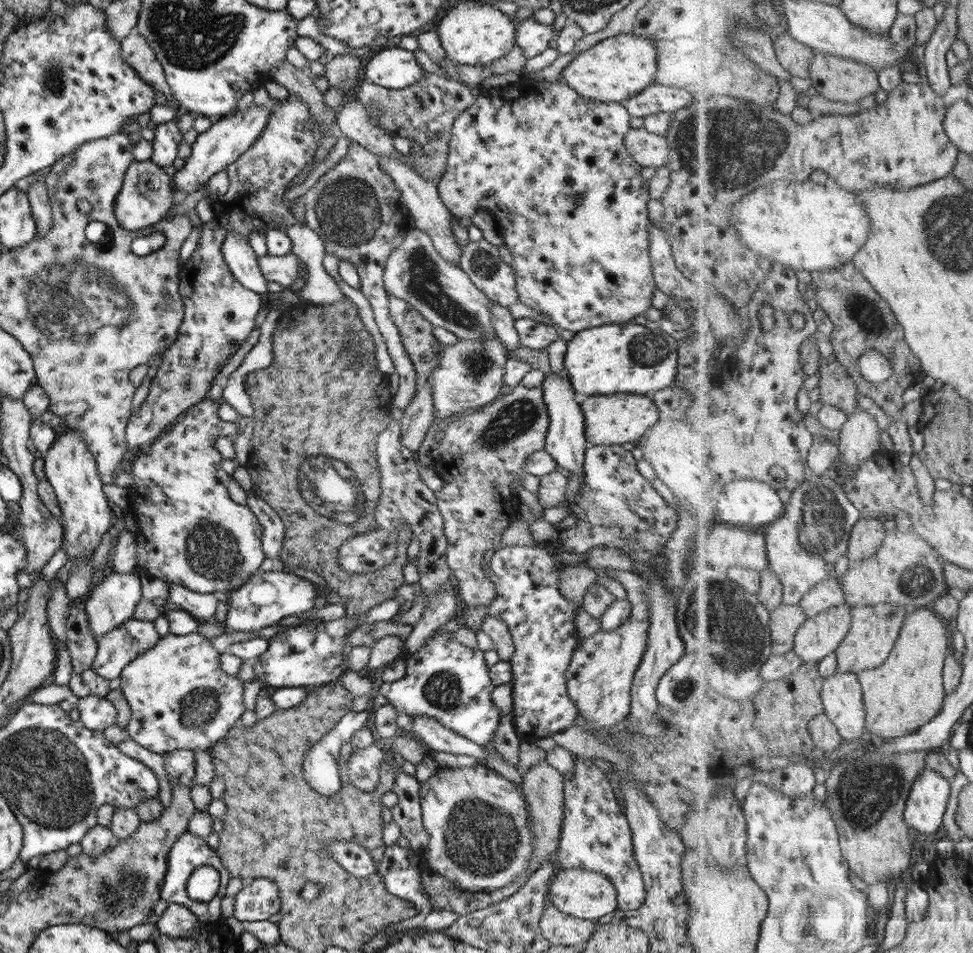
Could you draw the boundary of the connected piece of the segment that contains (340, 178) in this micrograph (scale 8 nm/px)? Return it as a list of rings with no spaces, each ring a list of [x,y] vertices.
[[[350,140],[345,155],[320,176],[301,196],[304,224],[324,240],[324,255],[333,254],[338,261],[349,261],[356,268],[359,290],[368,300],[377,330],[385,339],[386,352],[398,374],[397,391],[391,404],[403,412],[415,392],[415,371],[410,358],[399,342],[399,335],[388,317],[388,295],[383,288],[384,262],[413,228],[411,215],[400,201],[400,194],[391,177],[377,162],[377,156]]]

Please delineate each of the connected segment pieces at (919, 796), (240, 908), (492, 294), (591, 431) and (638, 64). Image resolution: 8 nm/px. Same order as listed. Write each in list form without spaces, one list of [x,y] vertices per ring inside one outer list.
[[[933,769],[923,771],[916,783],[912,786],[908,803],[906,804],[905,818],[908,825],[915,832],[921,834],[925,838],[925,834],[935,835],[943,831],[943,816],[949,804],[949,796],[951,796],[951,781],[945,778],[940,772]]]
[[[261,877],[246,880],[233,898],[232,917],[241,922],[267,920],[280,909],[277,885]]]
[[[481,238],[469,241],[458,267],[489,300],[509,309],[518,302],[513,269],[502,262],[497,245]]]
[[[632,392],[587,396],[585,401],[580,403],[580,407],[584,418],[584,440],[588,446],[635,443],[648,428],[655,424],[659,415],[655,403],[648,394],[633,394]]]
[[[619,34],[606,40],[597,42],[589,50],[580,52],[561,70],[562,79],[578,95],[584,96],[585,100],[597,102],[597,104],[619,104],[625,102],[629,97],[641,92],[646,86],[653,83],[655,74],[655,44],[643,36],[635,34]]]

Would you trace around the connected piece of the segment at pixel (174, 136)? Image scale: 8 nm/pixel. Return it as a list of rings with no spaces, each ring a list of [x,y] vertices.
[[[175,120],[159,123],[154,131],[153,150],[150,161],[157,166],[170,171],[178,164],[177,145],[181,142],[181,133],[175,125]]]

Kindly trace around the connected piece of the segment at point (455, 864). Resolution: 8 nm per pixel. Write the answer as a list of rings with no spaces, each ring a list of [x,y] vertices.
[[[483,763],[437,769],[419,784],[420,817],[428,834],[422,854],[431,872],[469,892],[503,888],[524,874],[533,847],[526,802],[518,786]]]

